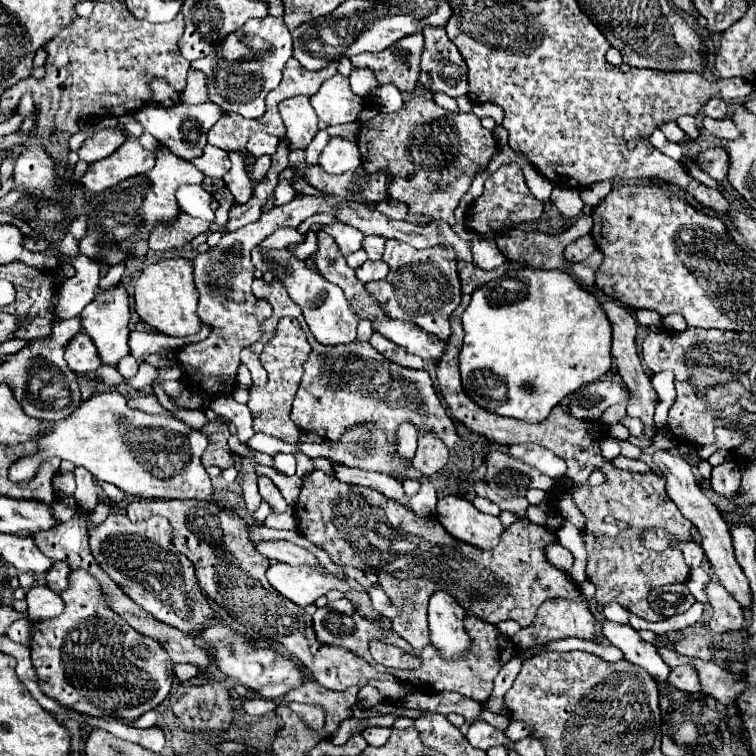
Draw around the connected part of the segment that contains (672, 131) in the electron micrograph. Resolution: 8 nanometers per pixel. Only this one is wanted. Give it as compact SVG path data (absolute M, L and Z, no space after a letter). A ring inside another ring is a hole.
M666 122L666 126L660 128L664 132L664 136L670 140L670 142L676 142L676 144L682 144L686 140L686 134L678 128L676 122Z

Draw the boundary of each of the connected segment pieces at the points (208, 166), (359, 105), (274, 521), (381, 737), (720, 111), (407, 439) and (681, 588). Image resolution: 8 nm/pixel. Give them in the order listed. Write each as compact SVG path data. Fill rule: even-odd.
M210 144L206 146L206 150L202 152L200 158L192 158L190 162L210 178L222 178L232 166L228 154L224 150L220 150L220 148L210 146ZM210 150L214 150L214 152L210 152Z
M346 76L328 78L320 90L310 98L316 114L326 124L346 124L356 122L362 108L372 104L372 98L360 98L352 92Z
M288 508L288 510L282 512L282 514L272 512L272 514L266 518L264 526L268 526L268 528L280 528L280 530L296 530L296 522L298 522L298 518L296 518L294 508Z
M374 726L374 728L366 728L362 732L362 736L368 740L368 744L372 746L382 746L388 738L390 738L390 728L380 728L380 726Z
M714 96L714 98L710 98L710 100L704 104L704 114L710 116L710 118L716 118L716 120L722 120L722 118L726 118L726 114L728 114L728 106L726 106L726 102L724 102L722 98Z
M402 422L398 428L398 446L400 446L400 456L412 460L416 452L416 428L412 422Z
M670 584L670 586L660 586L654 592L650 592L650 606L654 612L664 614L664 616L674 616L680 612L686 612L696 598L688 592L684 584Z

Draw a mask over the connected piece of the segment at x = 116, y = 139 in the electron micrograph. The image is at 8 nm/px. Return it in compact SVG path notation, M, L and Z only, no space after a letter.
M118 124L112 128L104 128L94 132L90 138L86 138L78 150L80 160L84 162L96 162L106 156L110 156L114 150L118 150L128 138L128 132L120 128Z

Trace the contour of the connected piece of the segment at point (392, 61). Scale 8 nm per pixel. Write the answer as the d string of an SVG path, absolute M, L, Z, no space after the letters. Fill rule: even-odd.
M422 32L410 34L384 52L364 52L352 60L352 66L366 66L376 74L378 84L394 84L402 94L412 94L418 82L420 54L422 54Z

